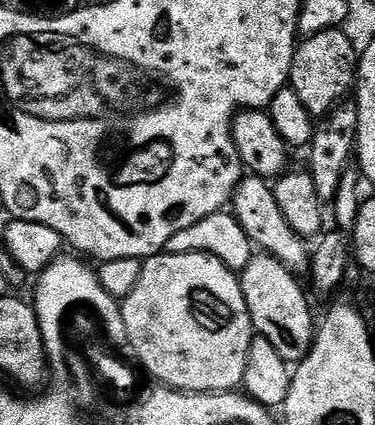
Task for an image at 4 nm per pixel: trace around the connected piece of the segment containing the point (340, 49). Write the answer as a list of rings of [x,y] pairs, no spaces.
[[[344,28],[328,29],[314,37],[306,37],[293,50],[288,88],[299,95],[303,107],[315,119],[320,119],[350,96],[357,79],[359,49],[353,46]]]

